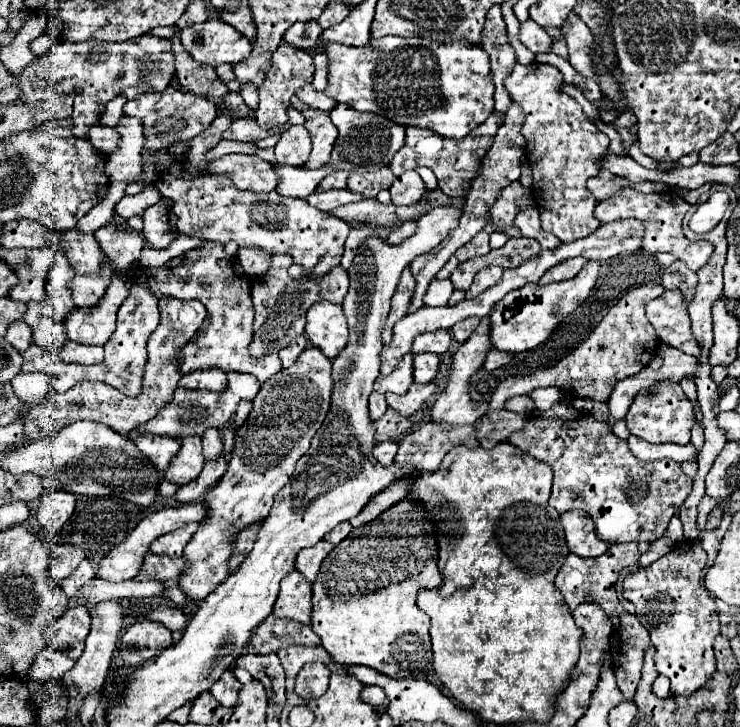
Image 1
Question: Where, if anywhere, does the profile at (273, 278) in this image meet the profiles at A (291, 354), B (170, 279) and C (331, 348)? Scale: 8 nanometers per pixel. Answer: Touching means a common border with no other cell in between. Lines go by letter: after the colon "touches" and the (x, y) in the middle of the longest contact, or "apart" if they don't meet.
A: touches (291, 341)
B: touches (252, 327)
C: touches (311, 306)

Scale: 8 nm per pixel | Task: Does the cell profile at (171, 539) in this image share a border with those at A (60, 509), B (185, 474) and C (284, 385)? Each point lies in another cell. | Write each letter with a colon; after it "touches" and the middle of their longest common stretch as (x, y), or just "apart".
A: apart
B: apart
C: touches (190, 540)

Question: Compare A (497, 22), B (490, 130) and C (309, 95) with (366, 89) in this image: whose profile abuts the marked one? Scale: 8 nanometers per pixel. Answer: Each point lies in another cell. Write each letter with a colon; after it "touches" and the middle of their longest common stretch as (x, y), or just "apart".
A: touches (491, 74)
B: touches (447, 137)
C: touches (330, 97)

